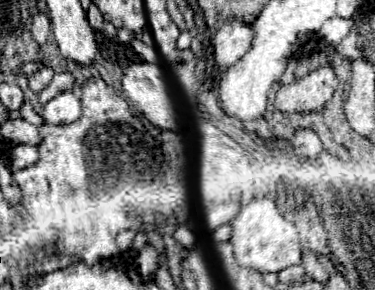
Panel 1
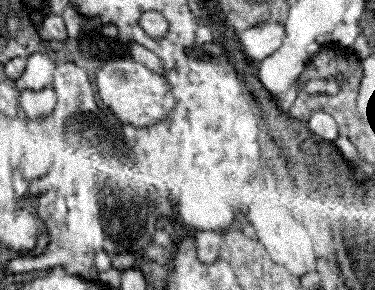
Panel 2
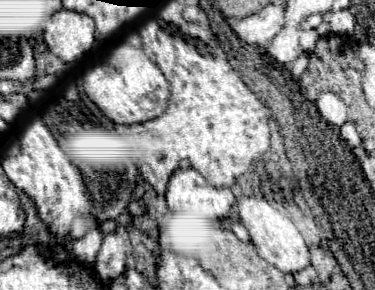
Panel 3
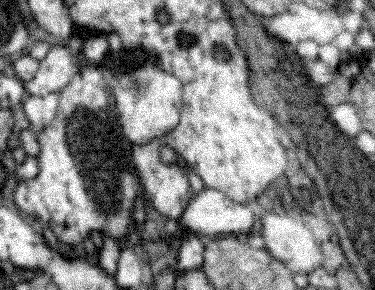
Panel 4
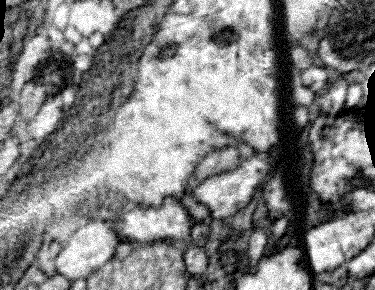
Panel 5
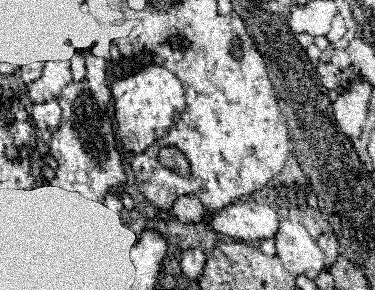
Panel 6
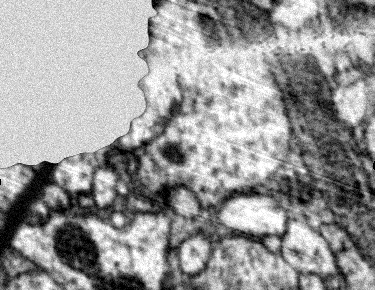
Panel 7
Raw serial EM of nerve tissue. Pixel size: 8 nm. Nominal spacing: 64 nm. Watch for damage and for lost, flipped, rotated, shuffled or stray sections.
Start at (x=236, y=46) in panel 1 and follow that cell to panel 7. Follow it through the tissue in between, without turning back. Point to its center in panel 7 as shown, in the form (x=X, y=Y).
(x=301, y=3)

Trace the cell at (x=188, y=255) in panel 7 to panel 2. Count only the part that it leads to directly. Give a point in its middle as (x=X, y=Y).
(x=209, y=245)

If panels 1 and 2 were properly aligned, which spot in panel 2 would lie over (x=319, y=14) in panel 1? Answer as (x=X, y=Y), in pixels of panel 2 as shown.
(x=333, y=15)

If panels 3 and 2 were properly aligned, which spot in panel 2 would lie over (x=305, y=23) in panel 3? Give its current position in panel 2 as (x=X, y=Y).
(x=310, y=37)

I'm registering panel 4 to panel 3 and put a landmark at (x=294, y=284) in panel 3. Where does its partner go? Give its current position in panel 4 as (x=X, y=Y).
(x=301, y=282)

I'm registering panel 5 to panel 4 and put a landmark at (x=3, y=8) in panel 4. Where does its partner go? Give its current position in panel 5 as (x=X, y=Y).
(x=352, y=20)

